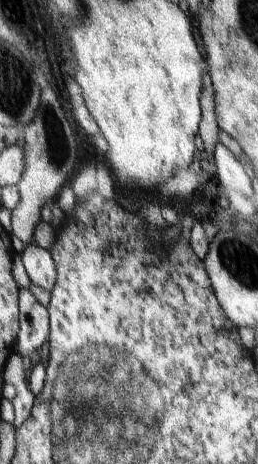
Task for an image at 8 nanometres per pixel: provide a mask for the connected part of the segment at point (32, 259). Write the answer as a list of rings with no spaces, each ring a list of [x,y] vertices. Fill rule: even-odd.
[[[35,243],[26,244],[20,252],[31,283],[50,292],[56,282],[56,267],[51,253]]]

